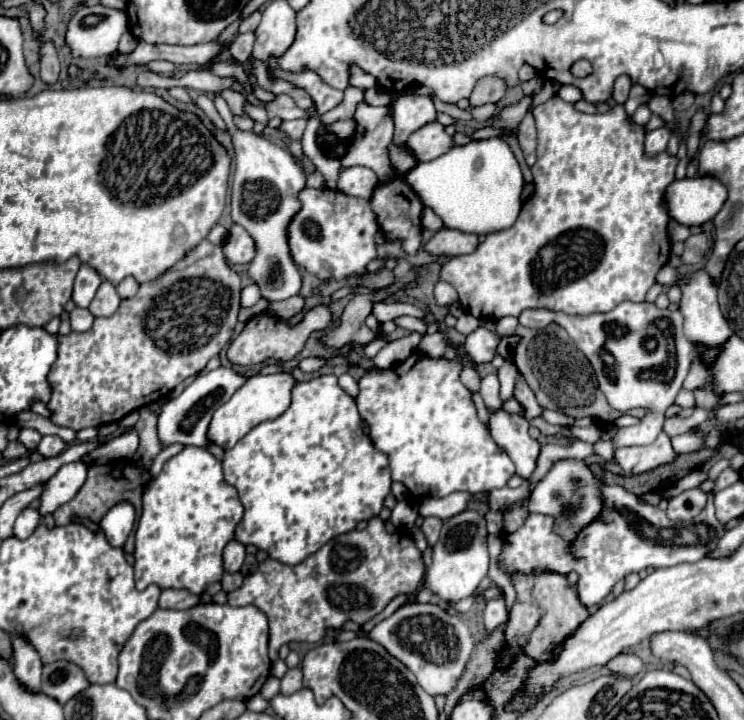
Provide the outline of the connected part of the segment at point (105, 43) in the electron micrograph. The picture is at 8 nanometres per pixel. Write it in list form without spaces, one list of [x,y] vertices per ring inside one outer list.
[[[103,5],[81,7],[69,21],[65,43],[71,49],[73,57],[101,57],[117,51],[119,37],[127,31],[127,15],[123,11],[115,11]]]

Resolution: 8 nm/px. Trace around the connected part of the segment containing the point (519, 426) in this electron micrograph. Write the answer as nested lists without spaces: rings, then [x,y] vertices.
[[[503,409],[491,413],[489,421],[491,437],[509,453],[517,467],[517,475],[521,479],[529,479],[533,475],[533,467],[537,463],[537,455],[541,445],[537,439],[531,439],[527,429],[527,419],[521,415],[509,415]]]

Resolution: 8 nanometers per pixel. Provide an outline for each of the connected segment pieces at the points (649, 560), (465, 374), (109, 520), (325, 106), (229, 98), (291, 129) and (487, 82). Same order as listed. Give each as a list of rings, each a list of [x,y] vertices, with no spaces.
[[[601,485],[603,509],[601,519],[595,519],[573,539],[573,543],[565,543],[561,535],[553,531],[551,515],[529,513],[525,523],[513,531],[503,535],[503,549],[499,553],[499,567],[507,577],[515,573],[531,575],[553,571],[559,575],[577,573],[579,579],[575,583],[577,597],[585,607],[601,605],[605,597],[613,591],[615,583],[625,579],[629,573],[639,573],[641,569],[661,569],[673,567],[677,563],[693,563],[705,557],[709,549],[717,545],[721,535],[725,533],[723,525],[715,517],[713,503],[689,523],[671,521],[665,511],[657,505],[643,503],[639,495],[623,489],[621,485]]]
[[[465,365],[461,372],[461,382],[470,390],[470,391],[479,391],[481,384],[481,377],[477,375],[477,371],[469,365]]]
[[[129,501],[117,503],[107,511],[105,519],[101,519],[99,525],[113,547],[123,547],[135,525],[135,507]]]
[[[278,68],[274,70],[273,76],[276,79],[291,81],[291,83],[307,89],[307,93],[313,97],[313,101],[317,105],[319,115],[331,111],[333,107],[337,107],[343,101],[343,91],[333,89],[327,83],[323,83],[315,71],[307,71],[307,75],[297,75],[297,73]]]
[[[227,89],[227,91],[223,91],[221,95],[223,95],[223,97],[225,97],[225,101],[229,103],[229,107],[231,107],[233,115],[245,115],[245,113],[243,113],[243,97],[241,97],[241,93]]]
[[[301,117],[301,119],[293,119],[293,121],[281,121],[281,131],[285,131],[285,135],[291,139],[291,141],[301,141],[303,137],[303,131],[305,131],[305,125],[307,125],[307,117]]]
[[[483,77],[475,85],[475,89],[469,97],[469,103],[471,103],[471,107],[479,107],[479,105],[485,105],[485,103],[499,103],[505,95],[505,89],[507,89],[507,85],[505,85],[503,79]]]

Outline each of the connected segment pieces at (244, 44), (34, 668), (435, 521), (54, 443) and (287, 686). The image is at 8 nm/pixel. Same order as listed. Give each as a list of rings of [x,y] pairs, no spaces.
[[[243,33],[243,35],[237,35],[229,47],[231,51],[231,57],[235,57],[239,63],[245,63],[249,57],[251,57],[251,49],[253,49],[253,41],[255,41],[255,35],[253,33]]]
[[[17,637],[13,639],[13,673],[17,677],[17,681],[21,683],[21,687],[25,687],[27,691],[39,693],[41,691],[41,659],[37,655],[37,651],[33,651],[33,647]]]
[[[425,517],[423,525],[421,525],[421,531],[425,533],[429,545],[435,545],[435,541],[439,537],[439,531],[441,531],[441,525],[443,525],[443,521],[439,517]]]
[[[47,435],[47,437],[43,437],[41,443],[39,443],[39,453],[41,453],[43,457],[55,457],[55,455],[59,455],[65,447],[67,447],[67,443],[65,443],[61,437],[57,437],[57,435]]]
[[[293,667],[289,669],[283,679],[281,679],[281,693],[283,695],[291,695],[295,691],[299,691],[303,687],[303,673],[299,667]]]

